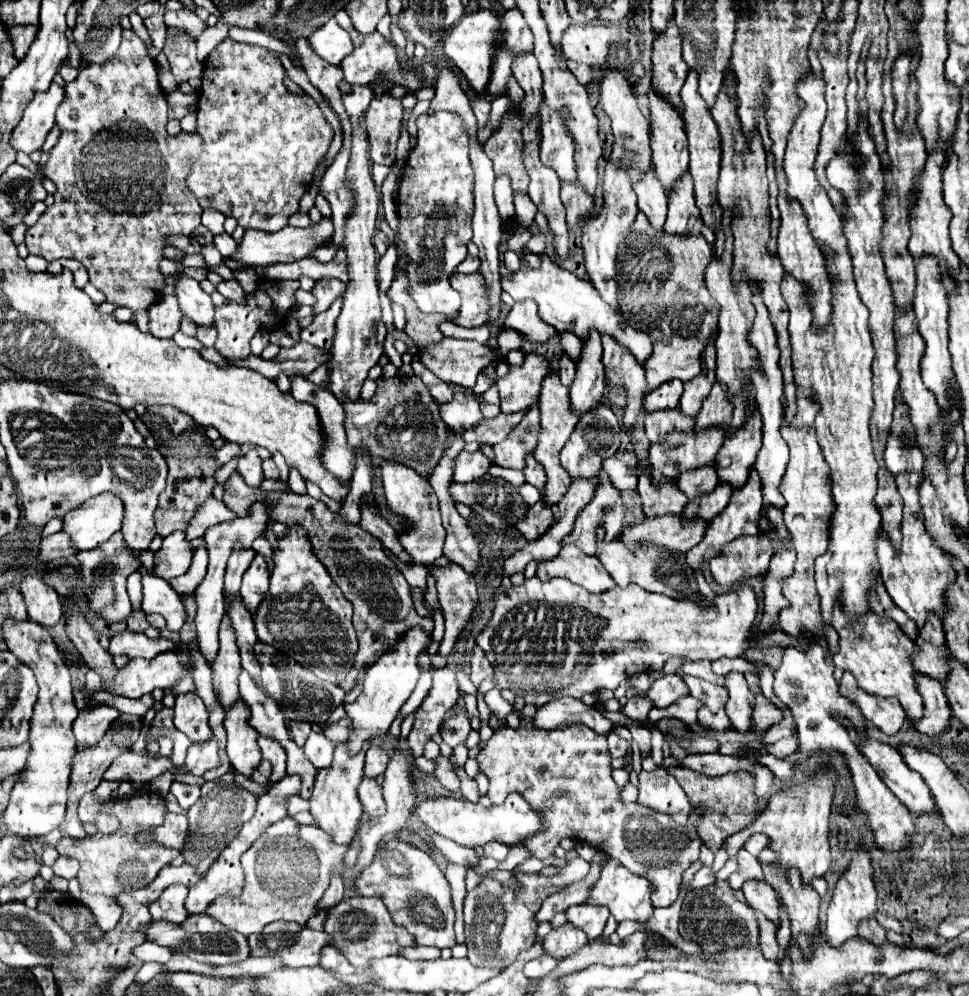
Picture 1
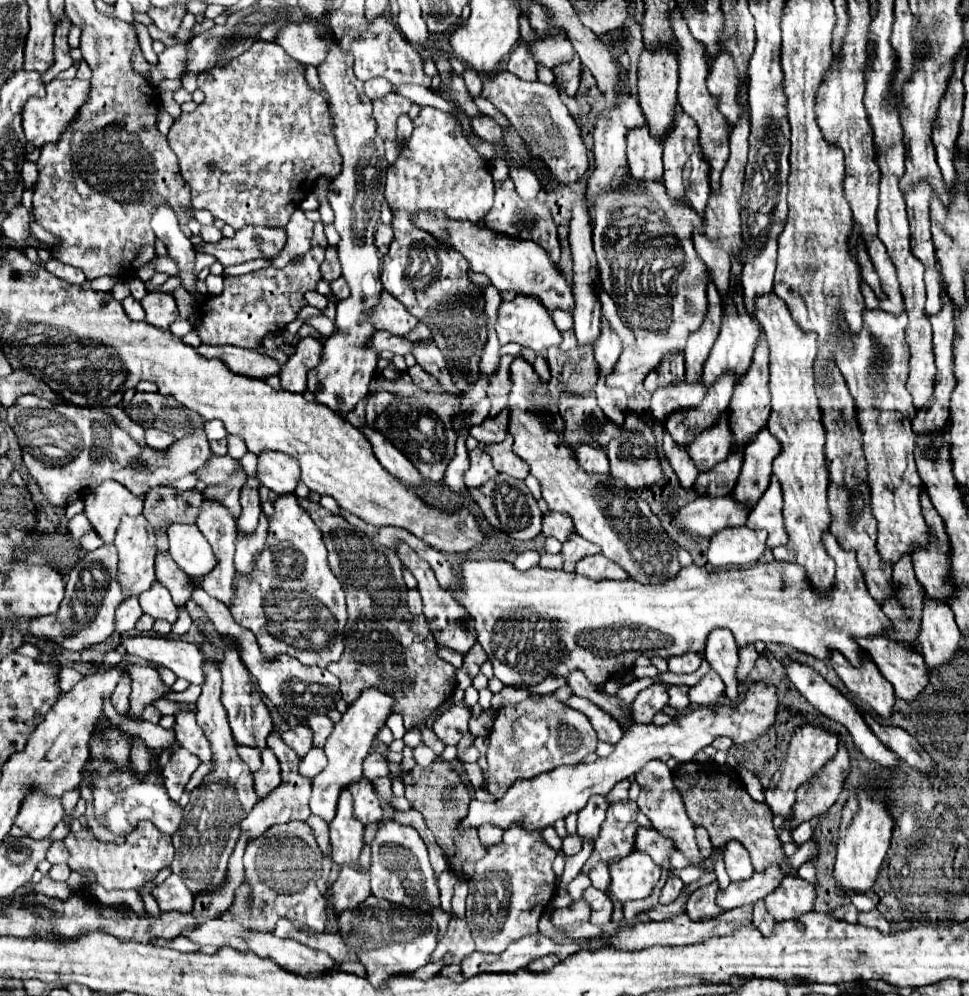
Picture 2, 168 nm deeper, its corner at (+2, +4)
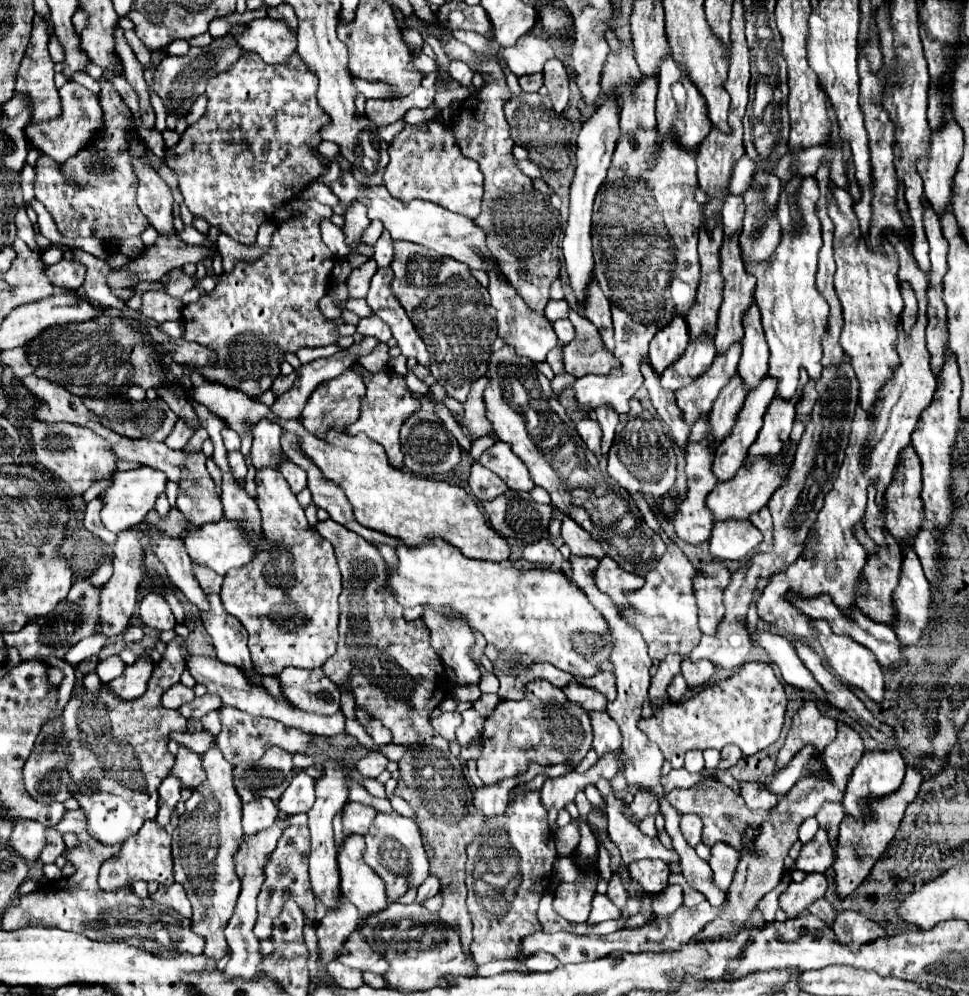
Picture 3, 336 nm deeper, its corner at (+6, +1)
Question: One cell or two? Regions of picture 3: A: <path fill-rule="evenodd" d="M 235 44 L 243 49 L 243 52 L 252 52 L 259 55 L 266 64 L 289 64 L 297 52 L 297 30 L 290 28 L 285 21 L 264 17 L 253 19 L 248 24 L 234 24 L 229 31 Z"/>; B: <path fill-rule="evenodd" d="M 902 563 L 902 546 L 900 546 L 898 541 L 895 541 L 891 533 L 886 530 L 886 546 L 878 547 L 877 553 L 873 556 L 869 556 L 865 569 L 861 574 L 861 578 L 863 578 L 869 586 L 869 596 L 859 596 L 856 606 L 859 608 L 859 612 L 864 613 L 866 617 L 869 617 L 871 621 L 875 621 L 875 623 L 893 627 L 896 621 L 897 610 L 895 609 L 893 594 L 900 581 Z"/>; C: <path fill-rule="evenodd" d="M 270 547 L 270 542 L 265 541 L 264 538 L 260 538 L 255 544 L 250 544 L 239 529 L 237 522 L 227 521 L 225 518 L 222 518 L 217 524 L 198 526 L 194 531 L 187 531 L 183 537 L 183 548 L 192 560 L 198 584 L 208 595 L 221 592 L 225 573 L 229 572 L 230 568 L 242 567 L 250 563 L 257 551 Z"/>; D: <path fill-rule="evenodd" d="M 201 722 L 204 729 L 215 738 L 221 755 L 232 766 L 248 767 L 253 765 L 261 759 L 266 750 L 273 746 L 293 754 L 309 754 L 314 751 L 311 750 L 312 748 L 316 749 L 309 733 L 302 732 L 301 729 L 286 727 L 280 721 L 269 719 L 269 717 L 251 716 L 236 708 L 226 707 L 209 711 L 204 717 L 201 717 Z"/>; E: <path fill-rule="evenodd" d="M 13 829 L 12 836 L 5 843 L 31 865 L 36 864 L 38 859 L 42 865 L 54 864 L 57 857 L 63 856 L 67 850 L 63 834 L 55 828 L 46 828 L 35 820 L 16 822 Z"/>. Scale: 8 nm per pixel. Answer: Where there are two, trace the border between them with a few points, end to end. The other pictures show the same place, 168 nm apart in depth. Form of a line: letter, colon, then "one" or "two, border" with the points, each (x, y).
A: one
B: one
C: two, border (193, 564), (211, 568), (223, 576)
D: two, border (219, 709), (220, 729), (215, 738)
E: two, border (47, 828), (45, 830), (45, 845), (38, 854), (39, 858)

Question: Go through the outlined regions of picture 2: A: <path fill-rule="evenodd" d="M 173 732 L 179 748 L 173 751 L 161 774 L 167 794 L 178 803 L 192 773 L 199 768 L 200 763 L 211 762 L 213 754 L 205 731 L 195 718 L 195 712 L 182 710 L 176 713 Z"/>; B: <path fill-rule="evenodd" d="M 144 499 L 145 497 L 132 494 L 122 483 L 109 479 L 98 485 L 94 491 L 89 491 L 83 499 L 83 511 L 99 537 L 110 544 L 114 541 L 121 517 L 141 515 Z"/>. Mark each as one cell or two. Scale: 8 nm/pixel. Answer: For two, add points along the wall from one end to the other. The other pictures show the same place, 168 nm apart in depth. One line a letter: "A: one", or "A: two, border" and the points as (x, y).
A: two, border (179, 747), (188, 749), (200, 762)
B: one

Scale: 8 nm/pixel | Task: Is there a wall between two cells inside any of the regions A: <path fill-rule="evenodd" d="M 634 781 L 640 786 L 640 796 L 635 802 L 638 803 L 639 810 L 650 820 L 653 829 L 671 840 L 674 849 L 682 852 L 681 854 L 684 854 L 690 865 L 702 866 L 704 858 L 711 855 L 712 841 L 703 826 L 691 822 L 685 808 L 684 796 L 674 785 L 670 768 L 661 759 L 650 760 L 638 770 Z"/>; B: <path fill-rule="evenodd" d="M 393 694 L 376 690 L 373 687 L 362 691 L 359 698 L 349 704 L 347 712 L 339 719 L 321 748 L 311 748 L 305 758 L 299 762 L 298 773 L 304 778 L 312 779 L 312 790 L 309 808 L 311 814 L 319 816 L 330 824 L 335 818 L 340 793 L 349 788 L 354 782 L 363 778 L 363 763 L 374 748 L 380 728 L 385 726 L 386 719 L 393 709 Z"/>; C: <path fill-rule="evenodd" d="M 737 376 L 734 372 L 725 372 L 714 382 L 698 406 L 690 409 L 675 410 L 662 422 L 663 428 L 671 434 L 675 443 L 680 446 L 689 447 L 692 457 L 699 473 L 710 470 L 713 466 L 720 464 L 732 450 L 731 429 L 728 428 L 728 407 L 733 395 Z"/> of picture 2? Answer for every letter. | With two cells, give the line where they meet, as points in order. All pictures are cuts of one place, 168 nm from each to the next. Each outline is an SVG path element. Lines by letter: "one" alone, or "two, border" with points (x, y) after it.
A: two, border (695, 825), (694, 838), (698, 851), (704, 857)
B: two, border (323, 748), (326, 762), (313, 779)
C: two, border (727, 412), (725, 411), (712, 427), (700, 432), (690, 442), (689, 446)

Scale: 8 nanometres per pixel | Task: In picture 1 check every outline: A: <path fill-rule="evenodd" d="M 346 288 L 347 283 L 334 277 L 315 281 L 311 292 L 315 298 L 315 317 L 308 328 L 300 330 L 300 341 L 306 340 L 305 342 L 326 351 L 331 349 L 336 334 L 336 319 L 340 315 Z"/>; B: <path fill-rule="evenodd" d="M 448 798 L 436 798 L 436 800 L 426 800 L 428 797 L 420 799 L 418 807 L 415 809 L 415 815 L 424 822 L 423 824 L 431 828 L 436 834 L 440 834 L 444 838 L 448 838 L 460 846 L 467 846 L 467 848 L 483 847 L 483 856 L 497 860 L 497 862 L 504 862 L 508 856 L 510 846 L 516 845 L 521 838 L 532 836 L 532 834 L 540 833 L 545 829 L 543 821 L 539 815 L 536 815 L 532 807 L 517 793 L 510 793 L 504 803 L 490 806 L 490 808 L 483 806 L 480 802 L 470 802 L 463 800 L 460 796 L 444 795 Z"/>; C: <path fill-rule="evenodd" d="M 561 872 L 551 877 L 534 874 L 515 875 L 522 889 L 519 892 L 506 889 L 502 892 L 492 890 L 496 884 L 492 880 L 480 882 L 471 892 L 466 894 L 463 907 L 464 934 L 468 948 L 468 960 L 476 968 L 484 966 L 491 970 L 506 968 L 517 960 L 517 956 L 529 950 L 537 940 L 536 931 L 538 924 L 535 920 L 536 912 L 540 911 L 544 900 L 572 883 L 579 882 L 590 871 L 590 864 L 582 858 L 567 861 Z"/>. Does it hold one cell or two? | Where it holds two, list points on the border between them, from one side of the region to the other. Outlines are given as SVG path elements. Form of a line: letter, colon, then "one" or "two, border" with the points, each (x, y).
A: two, border (342, 297), (339, 296), (325, 310), (315, 315)
B: two, border (482, 846), (487, 842), (498, 841), (509, 847)
C: one

